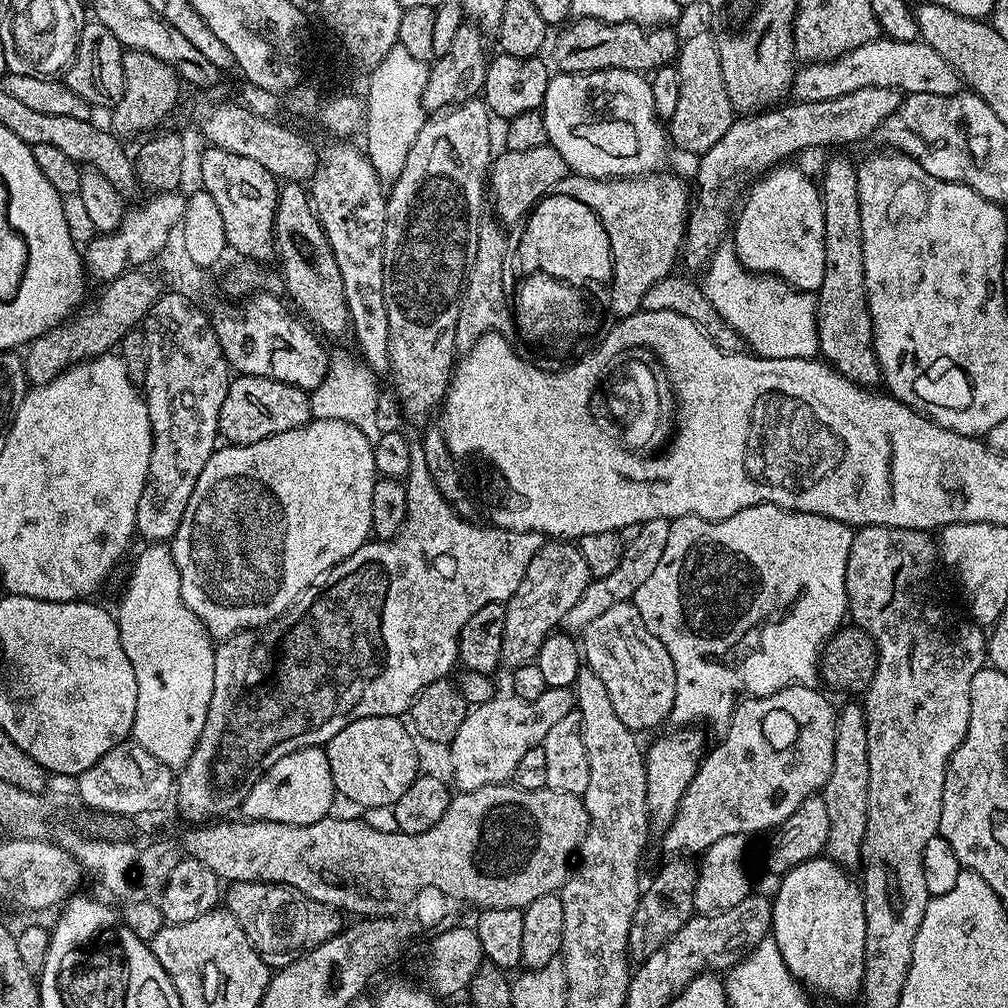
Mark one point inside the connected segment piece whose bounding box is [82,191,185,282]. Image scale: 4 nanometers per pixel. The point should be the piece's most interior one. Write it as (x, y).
(144, 231)

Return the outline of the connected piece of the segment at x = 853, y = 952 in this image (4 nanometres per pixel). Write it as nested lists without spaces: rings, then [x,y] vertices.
[[[817,858],[815,860],[807,860],[798,866],[794,866],[794,870],[790,870],[784,876],[779,877],[776,888],[776,896],[771,897],[772,901],[772,931],[771,939],[775,940],[778,950],[782,950],[782,962],[790,970],[790,974],[796,980],[799,980],[805,989],[813,988],[816,992],[821,992],[824,996],[829,996],[832,1000],[852,1000],[861,995],[864,987],[864,955],[866,954],[866,910],[864,909],[864,893],[861,885],[851,880],[849,873],[845,869],[840,868],[835,862],[827,858]]]

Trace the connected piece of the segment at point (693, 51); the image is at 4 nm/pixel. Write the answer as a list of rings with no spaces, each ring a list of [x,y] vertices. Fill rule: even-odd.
[[[711,31],[696,32],[680,45],[674,67],[680,75],[678,107],[670,121],[670,140],[684,152],[703,154],[730,130],[734,109],[730,94],[726,94],[726,82],[722,82],[722,62],[718,62],[718,46]]]

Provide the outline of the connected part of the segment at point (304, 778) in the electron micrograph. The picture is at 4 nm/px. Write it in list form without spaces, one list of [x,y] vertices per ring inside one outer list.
[[[323,747],[299,748],[286,758],[278,758],[254,782],[246,794],[242,812],[250,820],[269,820],[283,824],[313,824],[333,811],[332,796],[337,795],[334,778],[330,774],[328,753]]]

